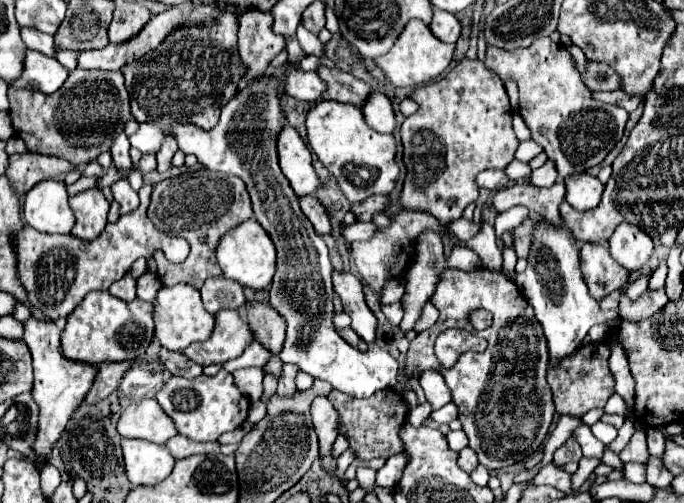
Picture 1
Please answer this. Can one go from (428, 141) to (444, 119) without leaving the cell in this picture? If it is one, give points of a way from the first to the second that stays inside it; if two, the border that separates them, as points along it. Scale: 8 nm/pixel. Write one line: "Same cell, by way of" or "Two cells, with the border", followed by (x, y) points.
Same cell, by way of (441, 131)

